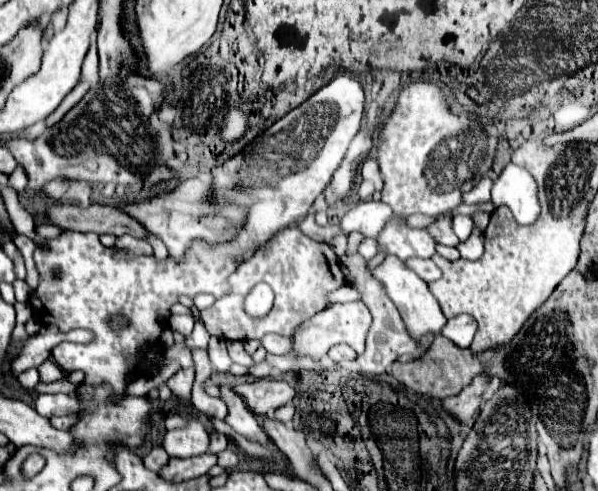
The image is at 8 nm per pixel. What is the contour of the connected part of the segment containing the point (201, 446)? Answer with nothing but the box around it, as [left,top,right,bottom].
[162,419,208,457]

